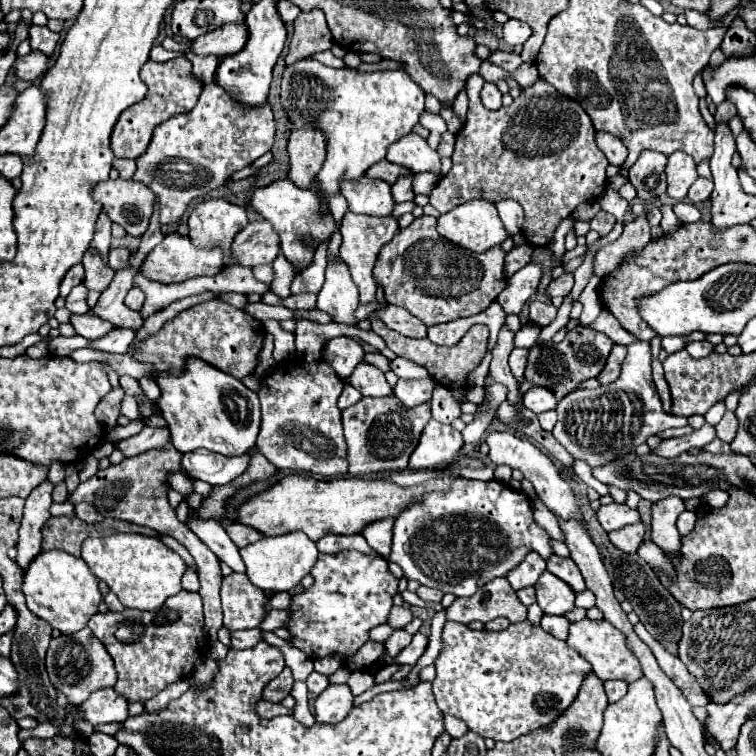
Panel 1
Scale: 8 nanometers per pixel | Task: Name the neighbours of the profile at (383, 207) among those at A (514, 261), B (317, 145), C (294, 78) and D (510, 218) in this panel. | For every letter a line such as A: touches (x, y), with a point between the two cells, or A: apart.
A: apart
B: apart
C: touches (347, 179)
D: apart

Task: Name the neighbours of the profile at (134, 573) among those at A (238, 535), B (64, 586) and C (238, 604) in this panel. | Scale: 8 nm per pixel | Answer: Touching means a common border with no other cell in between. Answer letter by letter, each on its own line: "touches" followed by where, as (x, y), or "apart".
A: apart
B: touches (89, 567)
C: apart

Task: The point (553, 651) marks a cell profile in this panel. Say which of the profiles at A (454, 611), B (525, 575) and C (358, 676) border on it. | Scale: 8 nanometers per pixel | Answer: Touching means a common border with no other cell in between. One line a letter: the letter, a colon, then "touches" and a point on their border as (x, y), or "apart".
A: touches (456, 622)
B: apart
C: apart

